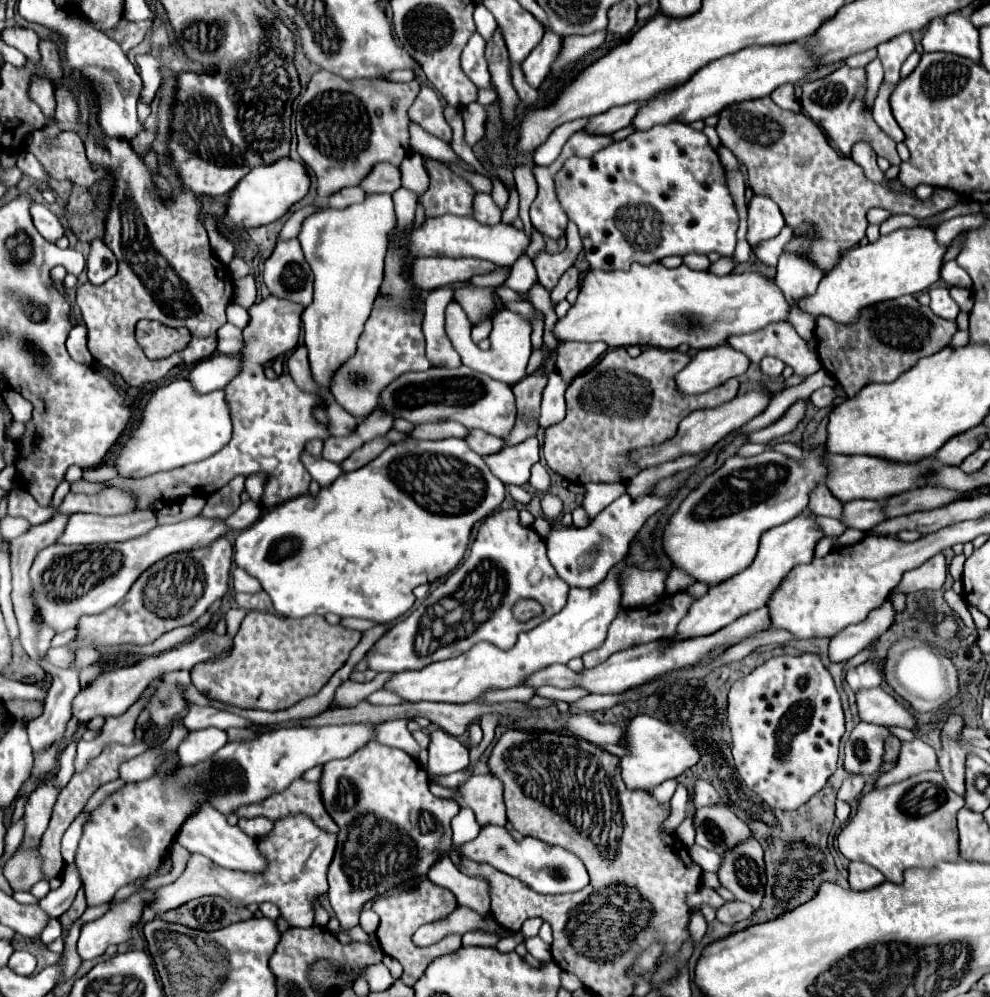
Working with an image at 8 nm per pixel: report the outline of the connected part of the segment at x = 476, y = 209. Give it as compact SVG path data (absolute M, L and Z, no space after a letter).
M476 192L476 196L474 196L474 204L472 204L472 216L474 216L474 220L478 220L480 224L496 226L496 224L500 222L502 210L498 208L498 204L492 200L490 194Z

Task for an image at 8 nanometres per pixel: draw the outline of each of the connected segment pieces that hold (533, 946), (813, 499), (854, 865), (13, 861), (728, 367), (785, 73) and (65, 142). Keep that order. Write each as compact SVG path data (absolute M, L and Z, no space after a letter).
M540 936L528 938L524 944L526 944L528 952L530 952L536 960L540 960L540 962L550 962L550 960L552 960L552 956L550 956L550 946L544 944Z
M820 483L811 493L809 510L820 516L842 518L843 504L832 496L824 483Z
M850 862L848 866L848 882L852 890L870 890L878 884L884 882L882 872L872 868L870 864L860 864L860 862Z
M38 850L14 852L14 856L4 866L4 876L10 882L10 886L14 888L14 892L30 890L32 884L42 880Z
M730 344L704 348L696 352L692 362L682 372L678 372L676 386L684 394L700 394L710 388L716 388L728 378L744 374L748 366L748 356L736 352Z
M800 42L782 46L750 46L700 68L700 72L696 72L696 76L688 80L688 84L680 84L680 88L670 88L668 92L660 92L660 96L654 96L652 100L644 100L644 104L640 104L640 112L636 112L636 116L632 118L632 126L634 130L648 130L656 124L692 124L696 120L706 120L712 114L720 114L724 108L728 108L728 104L764 98L780 84L794 84L812 68L814 62Z
M34 132L24 148L38 156L44 170L56 180L92 186L106 176L104 170L92 170L84 154L84 144L76 132L62 132L56 140L48 140L44 134Z

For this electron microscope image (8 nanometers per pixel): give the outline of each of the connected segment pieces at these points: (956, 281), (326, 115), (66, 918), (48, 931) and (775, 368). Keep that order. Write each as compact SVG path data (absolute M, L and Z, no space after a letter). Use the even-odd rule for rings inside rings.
M950 260L942 266L942 280L948 286L958 286L958 288L966 288L966 290L972 288L972 278L968 276L968 272L964 268L960 268L956 264L956 260Z
M316 72L304 90L296 98L294 104L294 122L298 134L298 154L304 164L316 174L318 196L328 198L340 188L358 186L358 182L380 162L400 164L404 156L410 152L408 144L408 108L412 106L416 94L420 90L420 82L414 78L412 82L396 84L390 80L344 80L332 72ZM392 98L398 100L396 110L390 110Z
M82 886L76 894L74 904L60 916L60 922L62 922L64 930L70 930L70 926L84 914L84 910L86 910L86 900L84 900L84 889Z
M50 918L43 932L41 933L42 942L45 945L48 945L60 936L61 936L61 925L59 921L56 918Z
M766 356L764 360L761 360L760 368L770 378L778 378L782 374L782 370L784 370L784 362L782 360L776 360L772 356Z

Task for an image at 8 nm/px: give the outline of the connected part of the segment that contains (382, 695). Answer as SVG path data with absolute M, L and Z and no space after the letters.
M382 688L382 690L374 692L374 694L370 694L368 702L372 702L372 704L376 704L376 702L402 702L402 698L398 694L394 694L394 692L386 692Z

